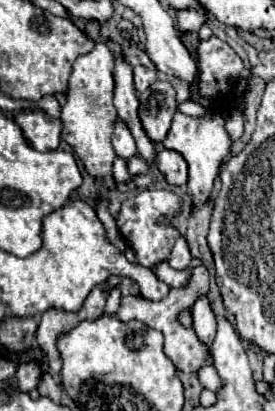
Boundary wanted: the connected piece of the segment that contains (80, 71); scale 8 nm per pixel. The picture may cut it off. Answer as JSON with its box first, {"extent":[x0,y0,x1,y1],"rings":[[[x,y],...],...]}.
{"extent":[61,42,117,190],"rings":[[[97,42],[91,52],[79,56],[73,62],[69,88],[65,94],[65,106],[61,108],[61,124],[63,124],[61,138],[77,152],[87,174],[93,178],[99,178],[103,186],[109,190],[115,188],[115,180],[111,176],[113,160],[115,160],[111,134],[117,120],[117,110],[113,106],[113,88],[115,88],[115,82],[111,76],[113,64],[115,60],[105,42]]]}

